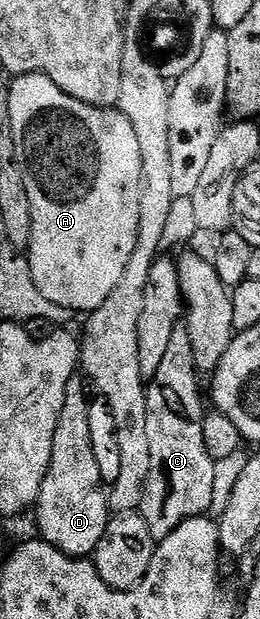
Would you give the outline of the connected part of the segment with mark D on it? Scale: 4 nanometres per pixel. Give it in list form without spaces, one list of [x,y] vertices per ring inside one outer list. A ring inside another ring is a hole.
[[[77,376],[66,384],[66,400],[62,404],[62,416],[58,416],[58,428],[54,428],[54,448],[50,456],[50,468],[42,480],[40,495],[34,507],[39,537],[54,544],[54,548],[71,558],[88,558],[98,548],[110,519],[108,496],[102,485],[97,459],[94,457],[90,434],[90,398],[84,395],[86,382]]]

